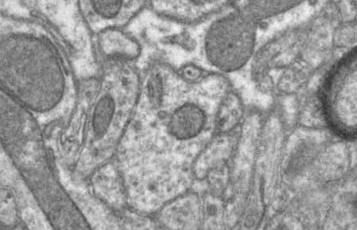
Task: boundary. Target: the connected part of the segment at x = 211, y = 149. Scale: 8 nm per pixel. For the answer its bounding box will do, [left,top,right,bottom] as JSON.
[192,125,241,180]

